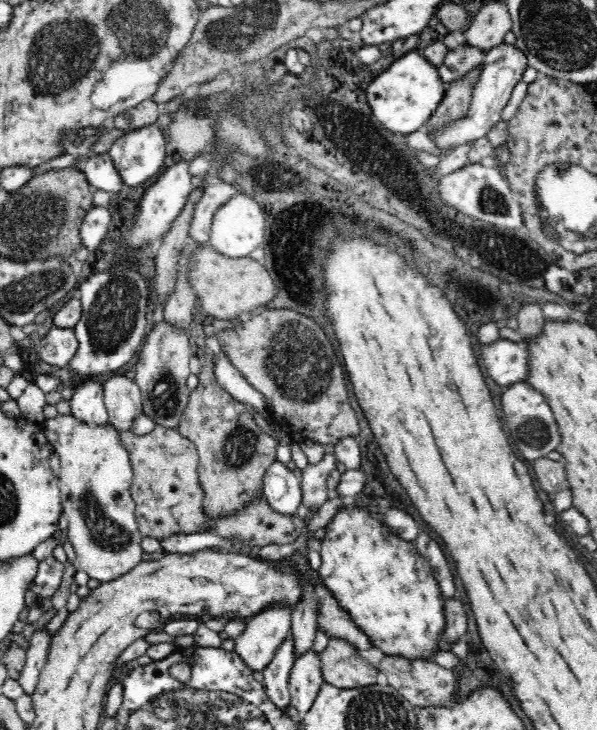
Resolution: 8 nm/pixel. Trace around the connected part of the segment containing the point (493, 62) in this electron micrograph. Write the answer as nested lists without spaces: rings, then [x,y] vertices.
[[[504,42],[485,51],[477,81],[473,84],[473,89],[471,90],[471,103],[467,114],[462,120],[456,120],[456,122],[448,124],[444,130],[436,132],[432,140],[435,141],[439,148],[446,150],[450,146],[458,146],[469,140],[485,137],[490,128],[496,122],[502,120],[502,110],[504,110],[508,100],[510,100],[510,94],[514,90],[514,86],[518,82],[522,82],[524,70],[529,67],[528,57],[516,45]]]

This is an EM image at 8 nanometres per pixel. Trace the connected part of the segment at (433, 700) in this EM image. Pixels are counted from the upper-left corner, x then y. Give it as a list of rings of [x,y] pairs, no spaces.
[[[388,655],[382,657],[380,662],[373,665],[380,674],[384,683],[400,691],[401,695],[410,704],[415,706],[452,706],[450,698],[456,690],[452,669],[446,669],[437,665],[434,661],[426,659],[402,657],[402,655]]]

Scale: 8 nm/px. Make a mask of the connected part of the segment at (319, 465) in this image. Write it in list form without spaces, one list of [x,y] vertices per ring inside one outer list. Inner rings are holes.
[[[326,453],[320,462],[310,464],[302,471],[300,481],[301,504],[309,511],[318,510],[318,508],[326,504],[326,500],[331,498],[326,477],[335,468],[336,462],[334,454]]]

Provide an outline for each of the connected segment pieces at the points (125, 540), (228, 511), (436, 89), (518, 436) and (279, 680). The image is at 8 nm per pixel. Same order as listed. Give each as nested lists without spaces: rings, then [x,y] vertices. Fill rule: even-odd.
[[[56,415],[54,418],[45,419],[41,427],[43,428],[44,434],[48,437],[50,443],[54,445],[56,455],[59,456],[60,474],[59,474],[59,487],[61,490],[61,501],[63,506],[63,513],[68,519],[68,541],[73,546],[76,553],[76,565],[77,568],[83,570],[90,579],[97,580],[101,583],[107,583],[116,578],[121,577],[123,574],[129,573],[138,563],[142,561],[142,542],[143,534],[139,531],[137,524],[137,514],[135,513],[135,502],[130,494],[130,485],[133,477],[133,470],[128,453],[122,448],[121,442],[119,442],[117,436],[117,429],[111,424],[106,426],[88,426],[83,422],[78,422],[72,415]]]
[[[208,353],[206,355],[207,363],[197,375],[199,384],[189,394],[177,431],[195,446],[198,453],[198,480],[205,494],[202,499],[202,510],[205,511],[208,521],[218,521],[222,518],[234,517],[236,512],[244,510],[246,506],[262,498],[263,476],[270,465],[276,462],[277,444],[270,435],[262,432],[260,427],[252,421],[252,415],[245,409],[246,404],[234,400],[216,383],[211,365],[213,355],[208,355]]]
[[[410,51],[390,60],[386,70],[383,70],[367,85],[367,96],[374,116],[380,120],[384,128],[399,135],[409,135],[427,124],[432,114],[440,106],[440,102],[442,102],[442,98],[446,94],[446,86],[446,82],[440,78],[436,65],[430,63],[424,55],[420,55],[416,51]]]
[[[526,382],[515,383],[504,389],[502,394],[502,414],[508,432],[508,439],[516,444],[518,452],[526,460],[546,457],[548,452],[557,450],[561,443],[561,434],[551,408],[546,399]]]
[[[291,636],[284,640],[284,644],[276,650],[270,666],[264,670],[263,685],[272,704],[275,704],[282,713],[286,714],[286,708],[291,706],[290,689],[288,680],[292,670],[294,659],[293,642]]]

